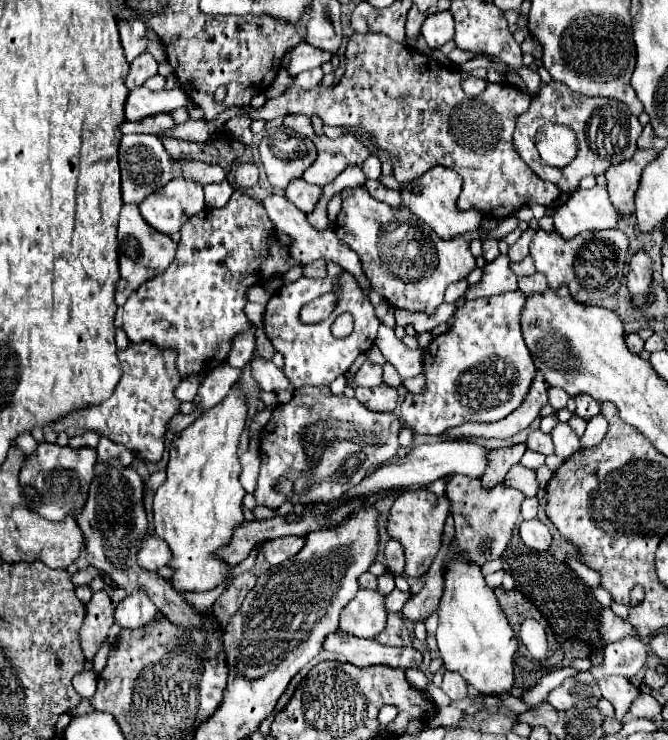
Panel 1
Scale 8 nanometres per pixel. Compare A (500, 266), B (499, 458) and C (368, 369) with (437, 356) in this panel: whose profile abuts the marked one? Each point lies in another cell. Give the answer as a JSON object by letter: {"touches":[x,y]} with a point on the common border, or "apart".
{"A":{"touches":[491,296]},"B":"apart","C":"apart"}

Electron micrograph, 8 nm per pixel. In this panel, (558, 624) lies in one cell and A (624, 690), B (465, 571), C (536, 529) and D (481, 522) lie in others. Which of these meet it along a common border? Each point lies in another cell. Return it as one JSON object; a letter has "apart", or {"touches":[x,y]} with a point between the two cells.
{"A":"apart","B":{"touches":[507,619]},"C":{"touches":[527,546]},"D":{"touches":[504,550]}}

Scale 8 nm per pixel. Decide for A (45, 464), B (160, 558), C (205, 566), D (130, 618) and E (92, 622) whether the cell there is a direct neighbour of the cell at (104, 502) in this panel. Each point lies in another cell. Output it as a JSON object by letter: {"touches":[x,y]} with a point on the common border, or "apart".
{"A":{"touches":[88,490]},"B":{"touches":[137,557]},"C":{"touches":[173,586]},"D":{"touches":[146,594]},"E":{"touches":[121,588]}}

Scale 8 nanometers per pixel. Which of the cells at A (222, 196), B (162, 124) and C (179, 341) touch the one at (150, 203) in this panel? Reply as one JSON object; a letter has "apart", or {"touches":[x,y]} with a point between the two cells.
{"A":{"touches":[203,197]},"B":"apart","C":{"touches":[190,218]}}

